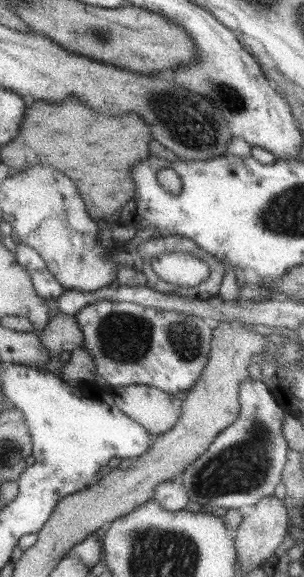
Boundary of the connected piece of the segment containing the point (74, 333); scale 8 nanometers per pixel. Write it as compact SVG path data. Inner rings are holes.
M52 312L48 323L40 331L40 344L48 350L48 359L61 351L72 352L82 346L84 336L74 316Z

